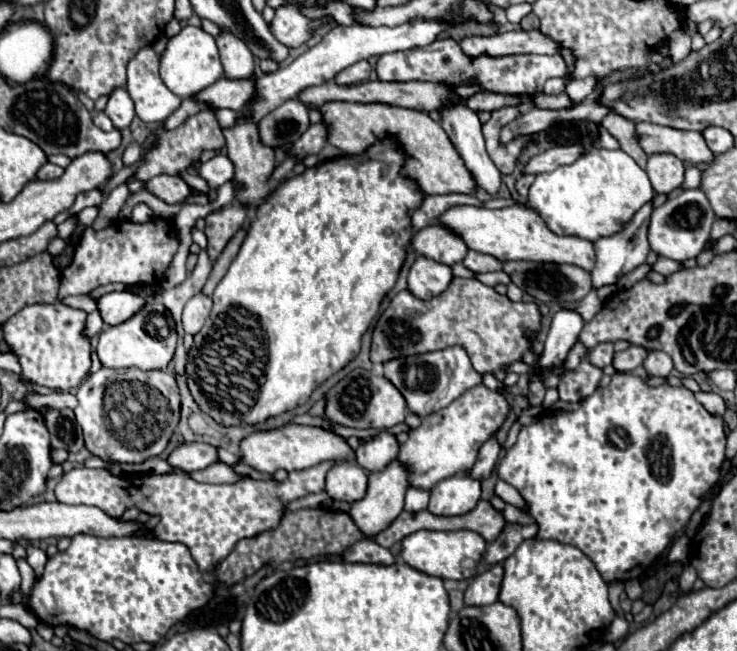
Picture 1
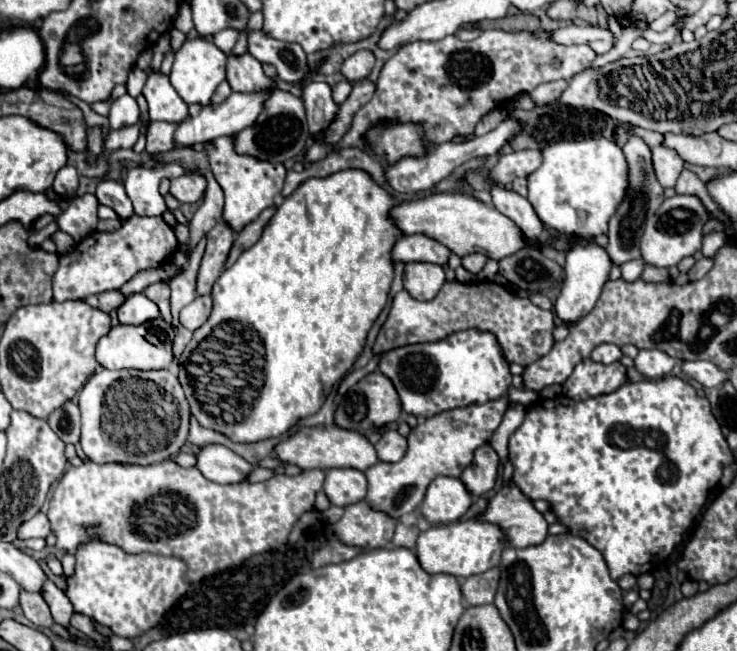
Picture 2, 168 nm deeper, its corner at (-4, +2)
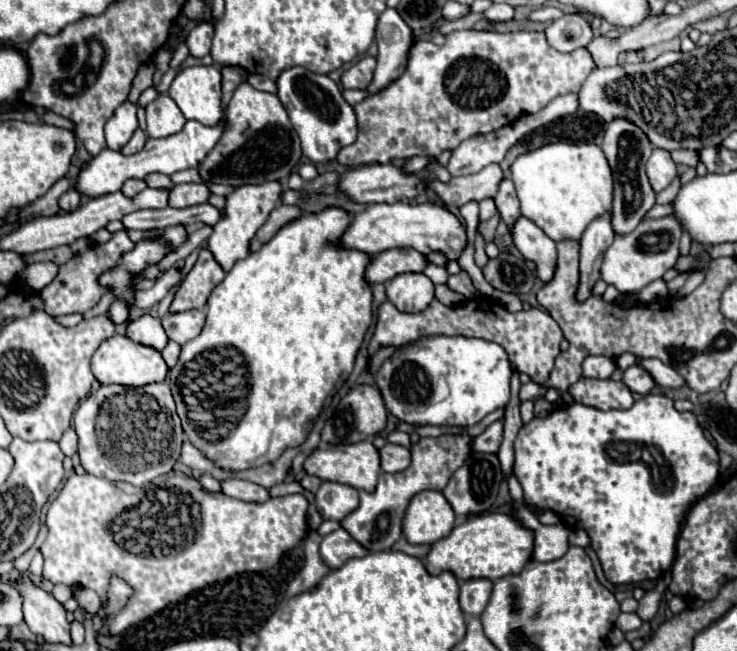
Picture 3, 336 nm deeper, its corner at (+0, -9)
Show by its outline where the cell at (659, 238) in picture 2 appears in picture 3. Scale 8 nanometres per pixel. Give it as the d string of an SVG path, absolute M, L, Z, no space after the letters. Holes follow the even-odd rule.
M675 217L645 219L631 235L615 237L611 247L605 251L601 265L601 279L609 285L615 285L623 295L641 291L645 285L663 277L669 269L675 267L679 259L681 235L683 235L683 227Z

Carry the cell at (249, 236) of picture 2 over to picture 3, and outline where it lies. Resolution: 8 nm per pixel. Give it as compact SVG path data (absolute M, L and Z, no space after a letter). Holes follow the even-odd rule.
M279 205L277 209L271 211L269 219L263 223L263 227L255 233L255 237L251 239L251 245L249 245L249 251L255 253L261 249L261 245L265 245L285 223L297 219L301 215L301 209L299 207L293 207L293 205Z

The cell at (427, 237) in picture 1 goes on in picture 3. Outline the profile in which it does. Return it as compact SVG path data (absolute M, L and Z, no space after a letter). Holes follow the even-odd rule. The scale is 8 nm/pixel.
M389 249L373 257L365 277L369 283L387 283L401 273L423 273L427 257L415 249Z

